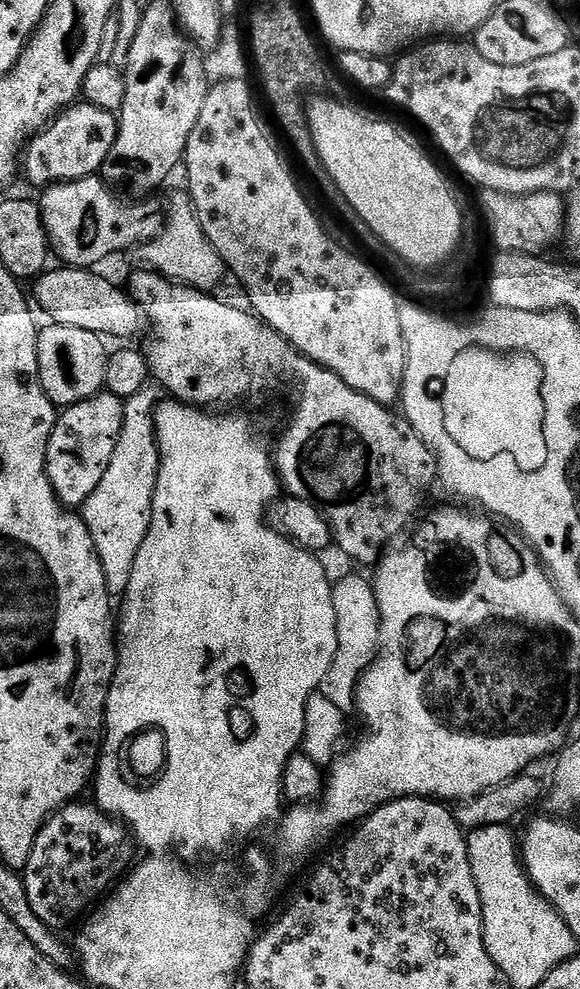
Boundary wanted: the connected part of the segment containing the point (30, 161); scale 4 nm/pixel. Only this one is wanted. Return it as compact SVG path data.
M87 102L65 108L43 132L27 141L22 152L22 176L32 184L51 186L97 175L116 141L117 123L117 113L98 110Z

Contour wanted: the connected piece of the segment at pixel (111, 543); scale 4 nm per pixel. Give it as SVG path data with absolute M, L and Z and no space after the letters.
M149 386L124 401L122 434L118 438L118 446L114 446L114 458L110 458L110 466L106 466L102 482L98 482L98 490L94 490L82 506L82 519L94 538L96 553L106 574L106 586L116 598L123 597L128 589L138 550L152 521L152 499L161 469L155 418L161 403L160 395L159 387Z

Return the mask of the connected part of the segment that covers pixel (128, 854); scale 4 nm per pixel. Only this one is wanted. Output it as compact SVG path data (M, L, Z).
M80 803L67 804L42 826L34 842L34 850L30 850L28 865L22 870L30 910L38 914L40 921L49 930L61 930L60 928L74 923L76 919L79 921L97 901L107 897L113 891L114 886L119 885L125 879L126 873L134 864L134 859L132 860L134 840L129 829L121 821L101 812L99 807L91 803L90 805Z

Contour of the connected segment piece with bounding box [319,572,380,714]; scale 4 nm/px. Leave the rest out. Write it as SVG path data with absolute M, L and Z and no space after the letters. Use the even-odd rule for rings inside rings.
M353 572L335 583L332 592L335 620L338 626L338 648L334 660L320 683L320 692L338 709L346 714L355 709L356 688L360 676L375 660L380 642L380 611L376 602L375 589L360 576Z

